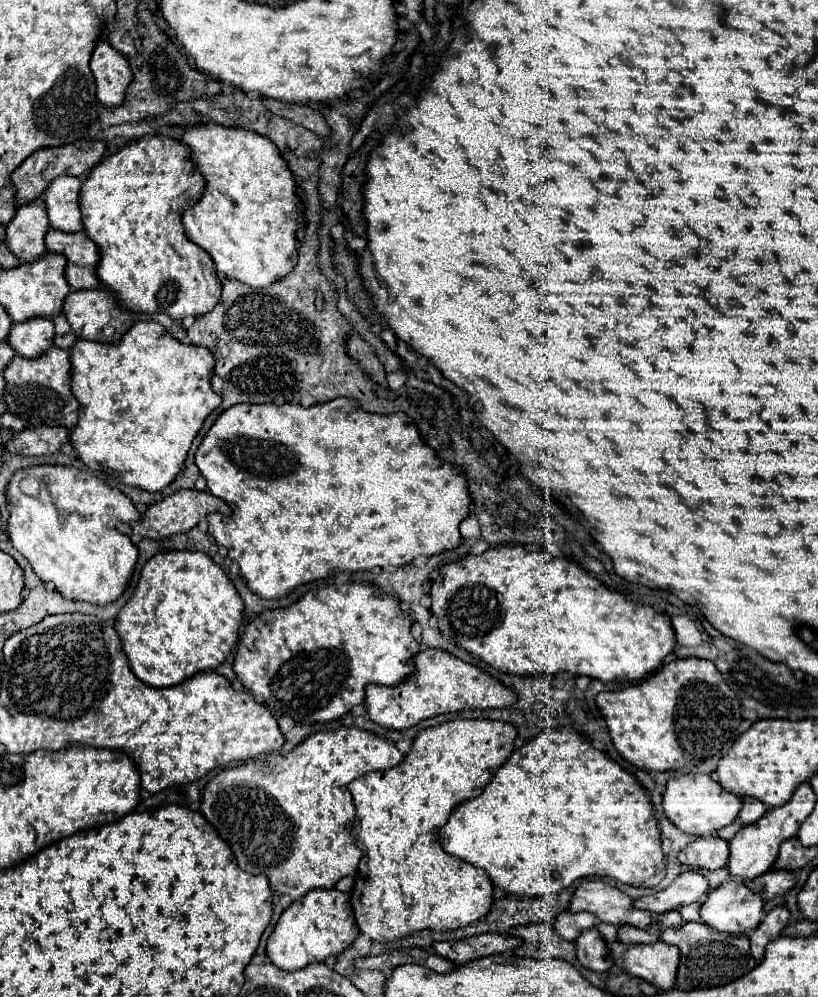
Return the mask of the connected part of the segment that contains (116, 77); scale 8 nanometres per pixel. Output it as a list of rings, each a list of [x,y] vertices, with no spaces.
[[[99,38],[91,54],[91,72],[95,76],[97,98],[105,106],[119,106],[125,90],[133,80],[133,72],[123,54],[119,54],[107,40]]]

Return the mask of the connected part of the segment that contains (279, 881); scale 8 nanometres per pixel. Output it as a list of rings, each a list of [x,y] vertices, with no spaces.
[[[339,728],[333,732],[315,732],[287,754],[269,754],[263,760],[221,770],[203,792],[201,814],[231,846],[241,870],[249,874],[265,874],[273,892],[299,900],[309,890],[335,888],[341,878],[357,872],[361,850],[355,846],[349,830],[355,818],[355,806],[347,784],[367,772],[389,770],[401,760],[403,754],[395,744],[367,730]]]

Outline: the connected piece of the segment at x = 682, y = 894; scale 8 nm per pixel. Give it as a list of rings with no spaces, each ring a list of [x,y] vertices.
[[[687,870],[679,874],[665,890],[635,900],[635,906],[651,914],[663,914],[669,910],[679,910],[685,904],[699,902],[707,894],[707,890],[707,878],[701,876],[697,870]]]

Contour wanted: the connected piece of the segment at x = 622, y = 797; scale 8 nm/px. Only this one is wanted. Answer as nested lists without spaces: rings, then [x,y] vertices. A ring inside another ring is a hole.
[[[551,729],[544,730],[537,738],[529,740],[523,744],[519,750],[511,754],[511,758],[495,772],[491,782],[485,786],[483,794],[459,804],[449,822],[439,830],[439,840],[441,846],[447,854],[473,864],[475,868],[483,868],[491,882],[505,890],[507,894],[519,894],[519,896],[543,896],[543,894],[559,894],[563,888],[573,884],[579,878],[587,876],[597,876],[597,878],[613,878],[623,884],[631,886],[643,886],[643,888],[655,888],[663,878],[665,878],[665,854],[661,850],[661,838],[659,838],[659,828],[657,820],[653,816],[653,804],[645,792],[645,788],[636,780],[636,778],[623,770],[615,760],[611,760],[607,754],[601,750],[593,748],[579,732],[575,730]]]

